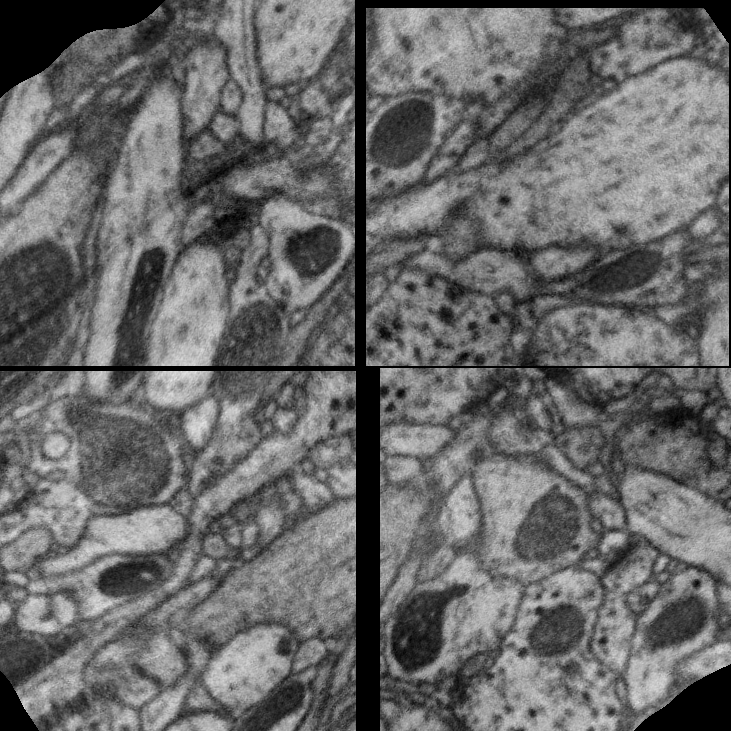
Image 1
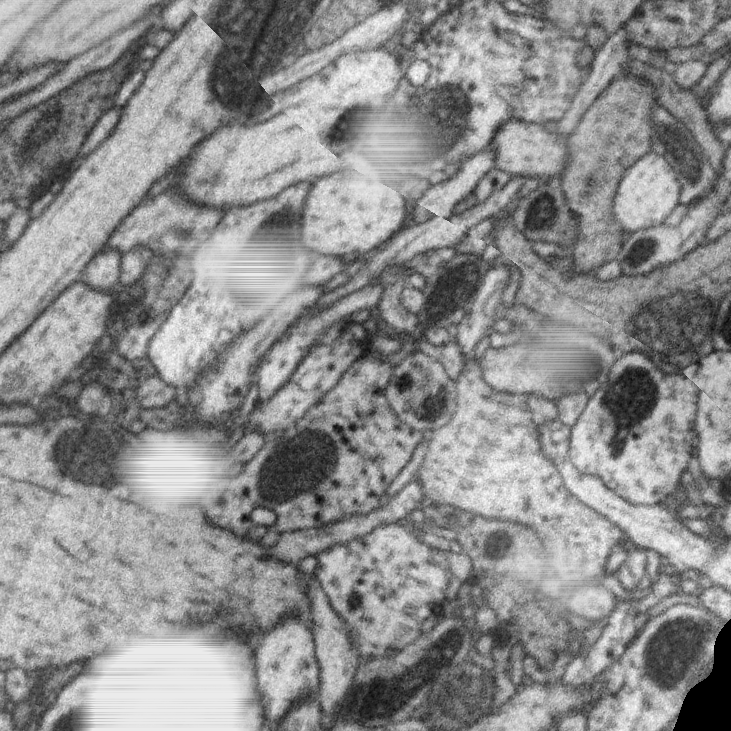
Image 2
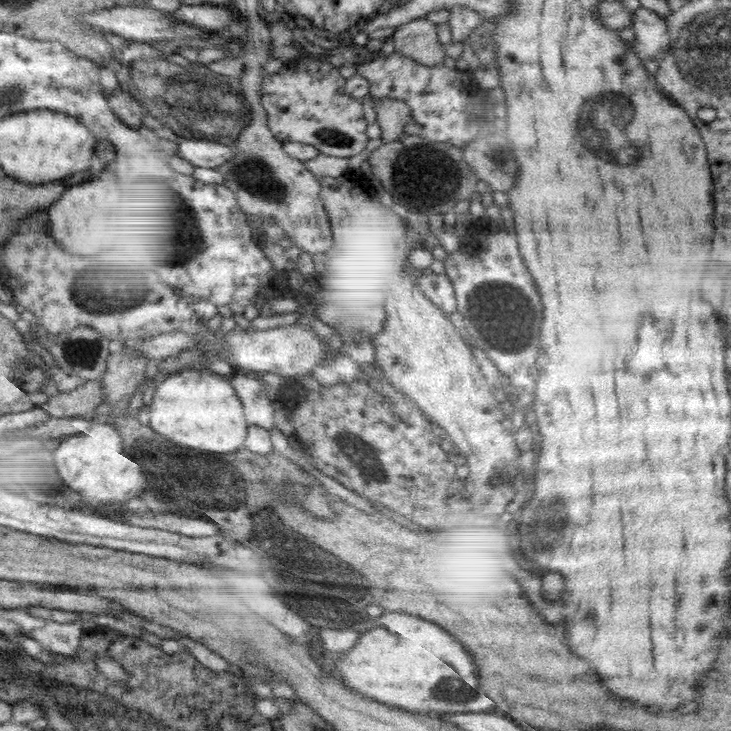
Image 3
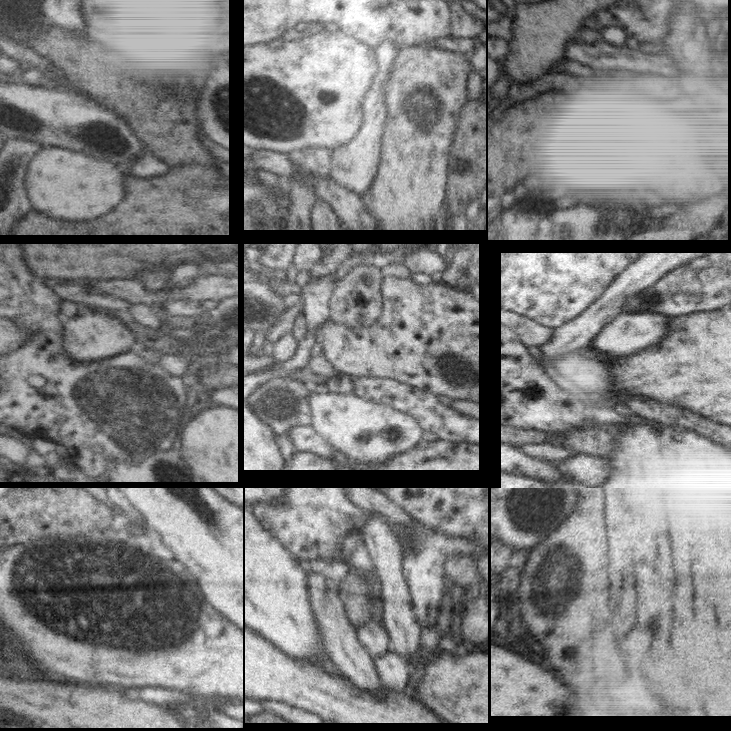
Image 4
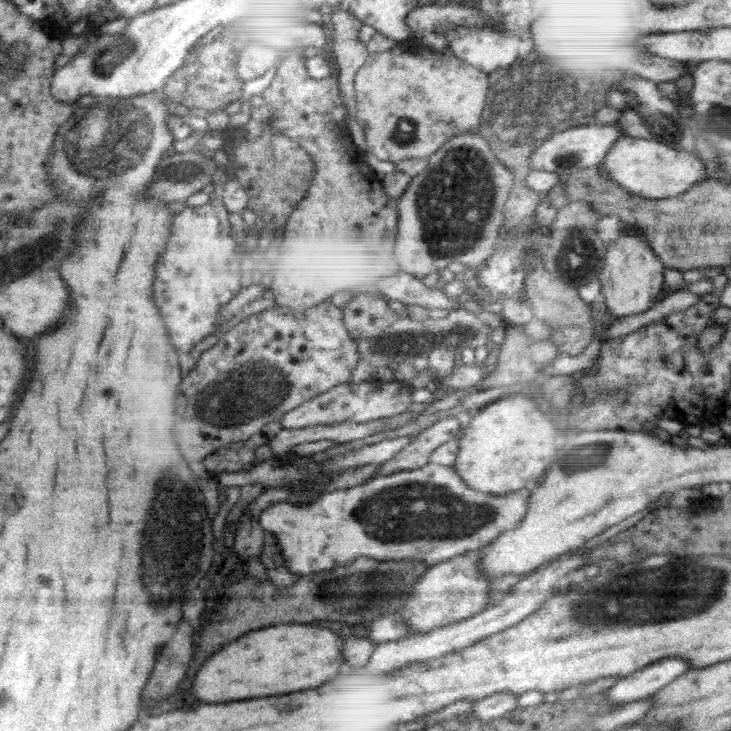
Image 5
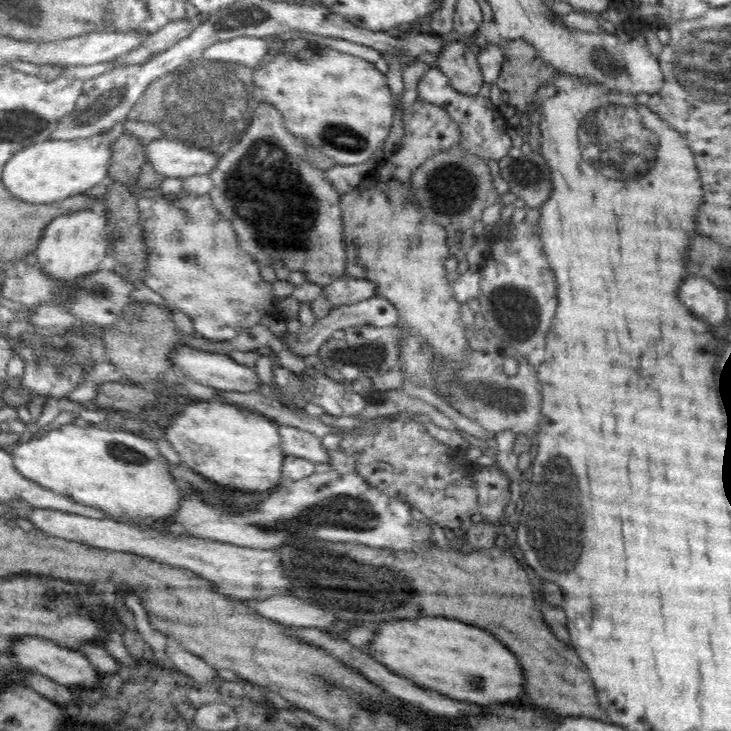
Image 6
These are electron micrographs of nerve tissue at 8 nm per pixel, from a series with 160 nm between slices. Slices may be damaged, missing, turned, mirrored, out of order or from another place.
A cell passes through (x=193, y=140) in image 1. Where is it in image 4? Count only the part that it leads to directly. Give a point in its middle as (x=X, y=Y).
(x=355, y=594)

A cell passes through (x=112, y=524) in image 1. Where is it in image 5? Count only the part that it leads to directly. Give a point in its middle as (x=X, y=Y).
(x=631, y=278)

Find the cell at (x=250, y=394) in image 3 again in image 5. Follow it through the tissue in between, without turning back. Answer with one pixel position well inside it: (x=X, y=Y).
(x=415, y=455)

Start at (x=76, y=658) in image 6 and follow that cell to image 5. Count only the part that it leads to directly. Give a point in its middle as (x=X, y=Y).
(x=644, y=683)

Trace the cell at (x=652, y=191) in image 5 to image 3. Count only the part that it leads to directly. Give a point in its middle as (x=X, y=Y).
(x=37, y=147)

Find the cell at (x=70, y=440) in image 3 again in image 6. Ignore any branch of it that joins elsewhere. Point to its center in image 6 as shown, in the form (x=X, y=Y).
(x=118, y=473)

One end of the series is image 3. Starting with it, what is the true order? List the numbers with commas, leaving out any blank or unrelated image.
3, 6, 5, 2, 4, 1

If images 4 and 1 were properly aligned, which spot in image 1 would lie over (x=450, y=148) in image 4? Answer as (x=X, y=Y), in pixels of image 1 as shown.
(x=561, y=479)

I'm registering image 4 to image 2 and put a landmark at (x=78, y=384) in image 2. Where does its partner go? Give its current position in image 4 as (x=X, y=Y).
(x=481, y=645)

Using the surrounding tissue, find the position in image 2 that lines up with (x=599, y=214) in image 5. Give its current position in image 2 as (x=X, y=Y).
(x=595, y=214)

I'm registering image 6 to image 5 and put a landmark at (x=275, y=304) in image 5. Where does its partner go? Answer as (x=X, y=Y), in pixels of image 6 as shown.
(x=454, y=308)

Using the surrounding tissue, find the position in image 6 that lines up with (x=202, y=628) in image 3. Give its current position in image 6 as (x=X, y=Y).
(x=184, y=627)

